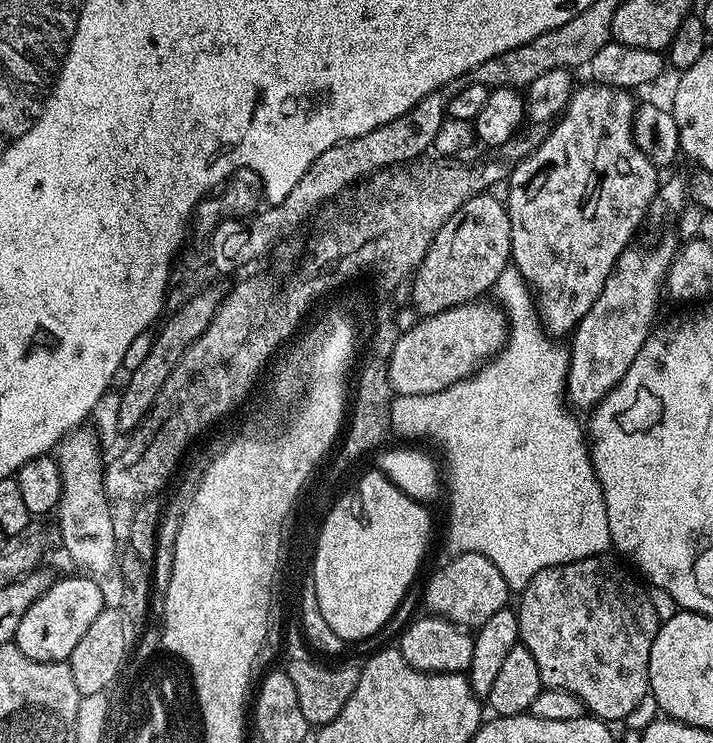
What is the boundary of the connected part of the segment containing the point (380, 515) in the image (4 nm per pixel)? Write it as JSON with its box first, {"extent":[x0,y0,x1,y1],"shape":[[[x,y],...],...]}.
{"extent":[310,470,432,642],"shape":[[[379,470],[371,471],[328,509],[320,525],[315,555],[310,565],[310,581],[317,595],[318,607],[327,625],[346,642],[364,640],[374,635],[399,610],[408,587],[416,580],[416,571],[424,560],[424,551],[432,536],[429,509],[408,497]]]}

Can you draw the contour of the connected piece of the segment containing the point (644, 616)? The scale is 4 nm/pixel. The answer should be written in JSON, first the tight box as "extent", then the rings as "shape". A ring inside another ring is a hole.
{"extent":[515,554,662,722],"shape":[[[601,554],[599,556],[591,556],[590,558],[582,558],[569,564],[550,566],[538,574],[534,574],[534,578],[530,578],[530,582],[526,585],[524,591],[519,593],[520,608],[517,607],[515,609],[518,626],[520,627],[520,643],[526,646],[526,650],[530,650],[530,654],[534,654],[534,662],[538,662],[538,674],[540,675],[541,685],[545,688],[561,688],[570,694],[574,694],[584,703],[585,709],[593,717],[605,722],[626,719],[643,702],[644,696],[646,700],[646,697],[649,695],[650,646],[654,646],[654,638],[658,634],[662,623],[658,614],[655,613],[655,606],[651,595],[647,591],[644,593],[640,589],[641,581],[619,559],[616,559],[617,561],[611,560],[610,557],[611,555]]]}

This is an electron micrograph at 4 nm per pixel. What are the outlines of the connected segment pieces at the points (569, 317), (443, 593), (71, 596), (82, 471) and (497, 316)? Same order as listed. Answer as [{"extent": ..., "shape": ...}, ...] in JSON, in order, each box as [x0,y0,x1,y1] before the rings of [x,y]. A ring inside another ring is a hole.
[{"extent":[506,82,658,338],"shape":[[[588,82],[585,88],[577,87],[573,91],[570,102],[564,107],[562,115],[551,125],[547,138],[512,171],[512,175],[506,181],[508,196],[506,195],[506,207],[510,226],[512,227],[512,259],[511,263],[522,274],[522,278],[532,289],[534,299],[538,305],[538,311],[544,326],[544,331],[552,338],[564,338],[576,331],[576,327],[586,318],[590,306],[598,299],[598,294],[602,294],[602,286],[606,286],[606,278],[610,278],[610,270],[618,262],[618,258],[633,243],[632,235],[640,228],[640,223],[645,223],[648,207],[652,205],[652,200],[656,197],[658,187],[658,170],[646,158],[644,151],[634,142],[632,137],[632,116],[636,113],[637,101],[632,101],[633,93],[622,88],[611,88],[605,84]]]},{"extent":[424,552,510,630],"shape":[[[462,552],[451,557],[449,564],[444,564],[432,577],[428,580],[428,585],[424,588],[424,600],[428,603],[427,611],[433,616],[441,616],[450,622],[459,624],[460,627],[469,630],[481,628],[486,622],[486,618],[490,618],[490,614],[498,614],[498,610],[502,610],[509,603],[510,589],[506,578],[502,578],[502,574],[498,574],[498,566],[494,566],[494,562],[490,562],[490,558],[486,558],[482,554],[470,554]]]},{"extent":[14,575,105,662],"shape":[[[76,575],[80,576],[57,579],[42,594],[42,598],[30,606],[30,610],[22,614],[14,643],[22,654],[26,654],[26,658],[34,658],[38,662],[67,662],[70,654],[74,654],[74,646],[78,646],[87,628],[94,623],[94,618],[98,618],[105,608],[105,589],[99,588],[96,585],[99,583],[91,575]]]},{"extent":[54,426,118,578],"shape":[[[81,426],[67,432],[54,449],[54,459],[62,476],[62,494],[54,519],[60,523],[60,540],[77,569],[101,578],[118,564],[116,548],[116,524],[112,521],[112,508],[104,492],[105,457],[102,455],[100,438],[91,427]]]},{"extent":[387,298,508,396],"shape":[[[488,298],[473,300],[471,304],[454,306],[450,310],[442,310],[436,316],[420,318],[413,329],[399,333],[395,337],[396,345],[393,346],[392,352],[387,353],[388,377],[392,391],[396,396],[421,396],[446,390],[454,386],[454,382],[462,382],[467,376],[483,368],[497,352],[504,349],[507,340],[508,318],[504,314],[504,309]]]}]

